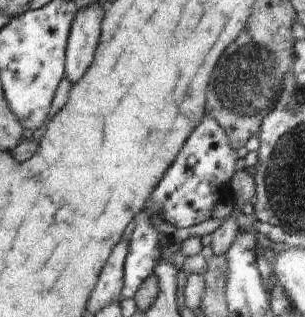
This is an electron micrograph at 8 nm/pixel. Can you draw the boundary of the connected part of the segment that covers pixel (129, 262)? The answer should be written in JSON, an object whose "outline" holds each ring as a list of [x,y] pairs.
{"outline":[[[145,210],[135,216],[135,229],[130,236],[129,252],[124,262],[122,299],[134,298],[137,289],[144,283],[144,280],[154,273],[155,265],[163,252],[159,246],[159,235],[163,233],[153,228],[151,225],[152,217],[162,218],[160,213]]]}

